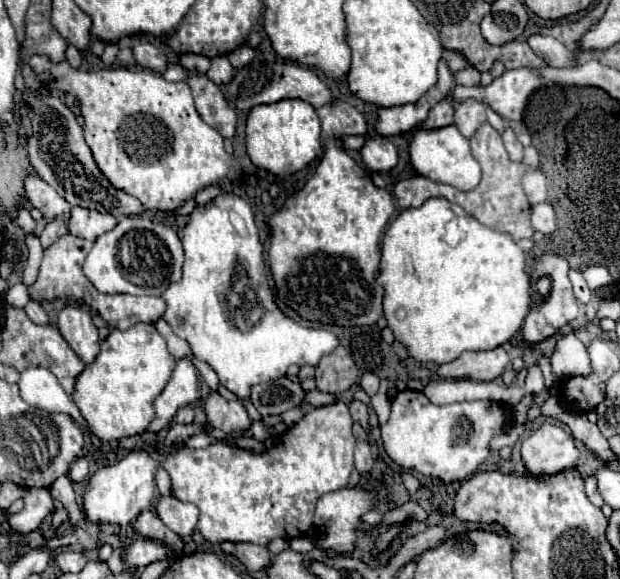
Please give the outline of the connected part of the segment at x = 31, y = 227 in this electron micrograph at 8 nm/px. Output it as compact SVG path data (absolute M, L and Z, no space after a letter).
M21 207L19 209L17 223L26 234L35 234L36 232L35 221L31 216L30 211L27 210L26 208Z

